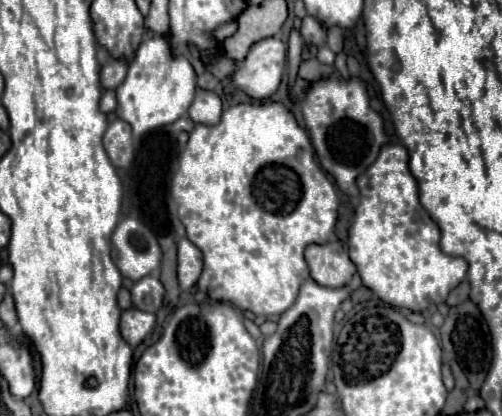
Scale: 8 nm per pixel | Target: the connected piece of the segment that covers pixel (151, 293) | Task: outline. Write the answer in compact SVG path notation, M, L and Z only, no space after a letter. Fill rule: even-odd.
M145 276L133 284L131 298L135 308L145 312L157 312L163 302L163 286L155 276Z

